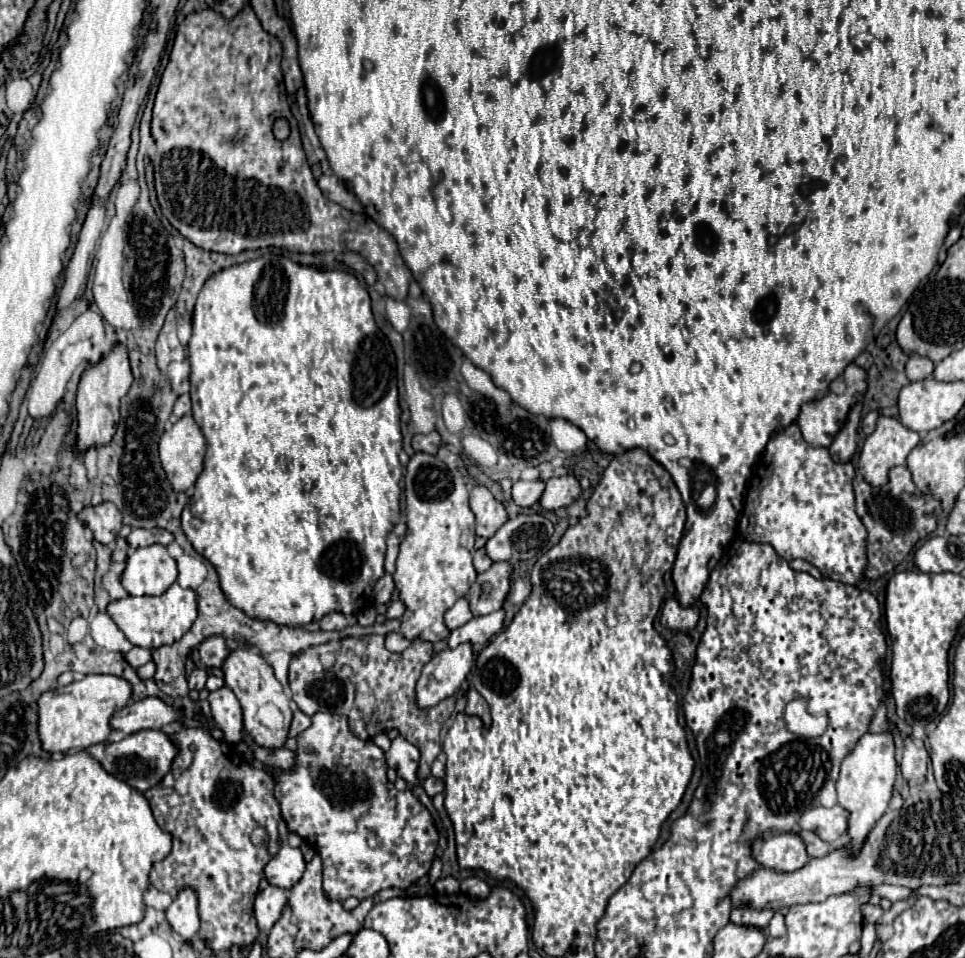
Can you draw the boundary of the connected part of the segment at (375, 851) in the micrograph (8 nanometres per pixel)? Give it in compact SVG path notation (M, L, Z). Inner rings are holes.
M315 713L313 725L297 737L297 743L299 747L295 771L277 771L279 783L275 785L275 797L281 805L281 813L287 821L289 831L301 835L307 843L311 843L319 851L323 865L331 867L323 873L325 895L335 901L343 901L349 897L363 901L373 897L377 889L407 889L417 879L427 875L435 857L439 833L431 821L429 811L419 803L413 791L397 791L395 785L387 779L385 753L375 743L357 739L347 727L347 717L339 713ZM369 791L373 797L371 805L369 801L361 801L361 797L369 799ZM365 805L369 813L361 811L365 809ZM371 835L375 837L375 847L369 847Z

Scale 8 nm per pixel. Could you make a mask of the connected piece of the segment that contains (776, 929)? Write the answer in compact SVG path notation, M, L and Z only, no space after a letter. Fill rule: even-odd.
M779 911L773 915L773 919L769 923L769 933L771 933L771 937L785 935L785 919L783 919L783 915Z

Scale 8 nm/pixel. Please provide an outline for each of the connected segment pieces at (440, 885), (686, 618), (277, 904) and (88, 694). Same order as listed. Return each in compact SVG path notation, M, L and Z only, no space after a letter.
M451 875L449 877L441 877L441 879L435 881L433 889L437 893L457 893L459 891L459 881L455 877L451 877Z
M669 599L663 605L661 611L661 623L669 629L677 629L677 631L689 631L695 627L699 619L699 609L695 607L681 607L677 599Z
M269 885L267 889L257 893L255 919L261 931L267 931L277 923L277 917L281 917L281 909L285 909L285 901L287 901L287 891L275 885Z
M87 675L81 681L43 693L39 699L39 737L43 749L49 753L65 753L69 749L87 749L89 745L107 741L113 733L113 713L129 705L131 693L131 683L115 675Z

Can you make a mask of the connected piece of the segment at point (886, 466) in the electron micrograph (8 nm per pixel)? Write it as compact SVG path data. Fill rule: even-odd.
M881 415L879 421L877 421L875 431L863 443L863 449L861 449L861 455L859 455L859 473L865 477L867 483L871 483L875 487L887 483L887 471L895 465L905 465L905 459L907 459L909 451L917 443L919 443L919 435L915 431L911 431L909 427L903 427L893 417Z

